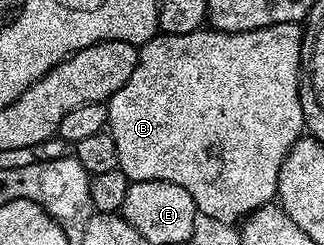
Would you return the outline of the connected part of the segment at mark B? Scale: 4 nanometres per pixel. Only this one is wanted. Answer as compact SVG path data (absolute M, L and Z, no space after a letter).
M283 23L270 25L262 29L250 29L242 33L226 33L215 29L201 29L194 33L181 35L157 34L155 39L140 47L138 65L134 73L130 73L130 81L109 97L107 130L114 137L114 145L118 145L118 169L133 183L138 181L170 181L174 185L182 185L190 197L194 197L194 205L201 216L217 219L220 223L232 223L243 220L254 209L265 207L277 198L276 186L278 173L286 153L301 138L305 130L304 114L300 104L300 46L304 44L304 33L300 23Z

